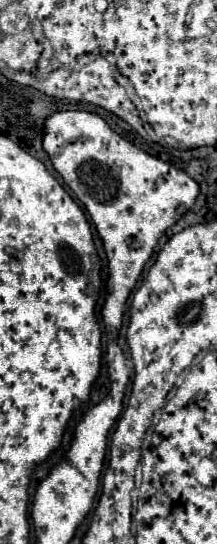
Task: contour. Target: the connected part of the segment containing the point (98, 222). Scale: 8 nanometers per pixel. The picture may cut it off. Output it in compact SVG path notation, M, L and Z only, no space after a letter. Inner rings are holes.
M55 111L43 123L43 151L49 155L53 169L61 175L65 185L75 193L75 197L85 205L95 229L103 241L103 249L107 255L107 293L101 309L101 317L105 327L111 331L109 335L117 335L123 323L123 309L127 297L131 295L147 259L153 253L159 237L169 229L185 211L189 211L199 195L199 185L181 169L147 155L133 143L119 137L99 115L87 111Z

